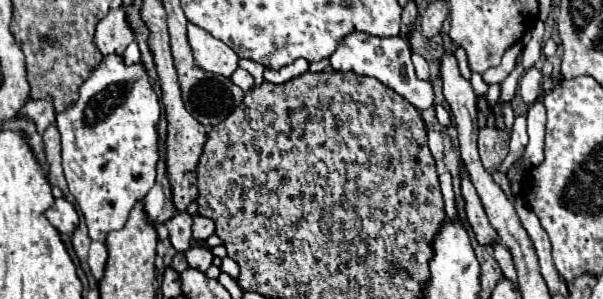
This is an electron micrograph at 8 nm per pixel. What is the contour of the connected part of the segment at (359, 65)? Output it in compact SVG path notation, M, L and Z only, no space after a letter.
M354 33L346 35L336 47L336 51L330 55L330 65L334 71L352 71L356 75L374 77L382 81L386 87L394 89L398 95L402 95L410 105L414 105L418 111L424 111L434 105L434 89L430 81L422 81L414 73L414 65L410 61L410 49L404 37L386 37L378 39L374 35L366 33Z

